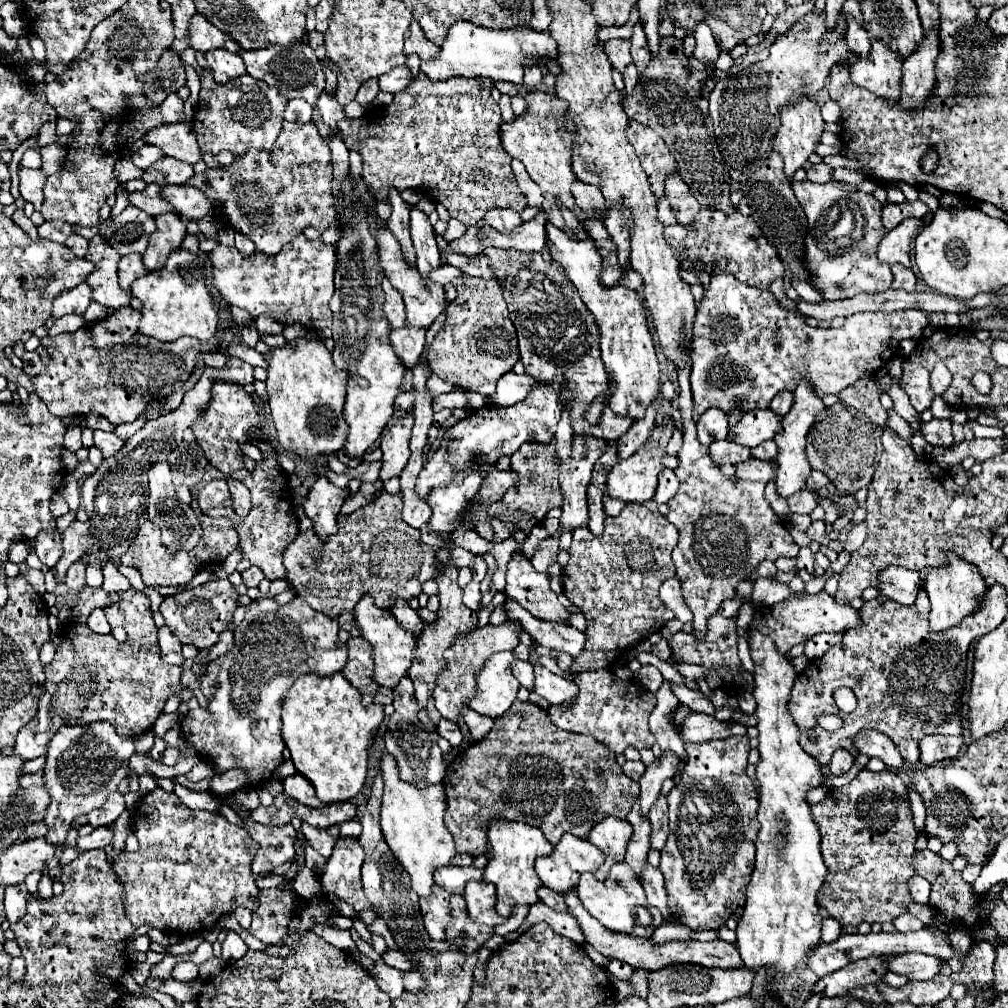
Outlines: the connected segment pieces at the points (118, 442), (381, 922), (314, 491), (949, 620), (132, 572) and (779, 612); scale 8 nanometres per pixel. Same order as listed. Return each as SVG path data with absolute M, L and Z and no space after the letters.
M97 430L97 432L95 432L95 446L103 452L103 456L105 456L105 458L113 456L113 454L123 446L123 442L127 442L127 440L125 440L125 438L117 438L115 434L101 432L101 430Z
M379 918L371 925L368 925L367 928L371 933L381 935L385 939L388 948L398 950L398 946L395 946L395 942L393 941L392 936L390 936L390 930L385 919Z
M317 478L305 496L303 510L307 518L313 522L313 530L321 540L327 540L331 534L337 534L337 516L339 508L349 496L347 490L337 490L337 486L329 486L323 478Z
M951 550L945 552L947 558L947 566L941 568L931 568L925 576L925 590L929 594L931 600L931 614L929 614L929 624L931 630L943 632L955 624L959 624L965 616L973 614L973 610L979 606L981 594L985 592L985 582L979 576L977 566L961 560L957 554L953 554Z
M120 564L118 566L118 570L121 574L128 578L129 582L133 587L144 591L147 594L147 590L149 590L149 588L144 585L141 574L138 570L132 567L125 566L123 564Z
M803 592L803 596L791 596L773 606L755 606L753 620L747 626L747 634L757 630L775 642L779 654L787 654L791 646L807 642L819 632L843 632L857 626L857 622L859 622L859 612L849 608L847 604L837 604L827 592L819 592L819 594Z

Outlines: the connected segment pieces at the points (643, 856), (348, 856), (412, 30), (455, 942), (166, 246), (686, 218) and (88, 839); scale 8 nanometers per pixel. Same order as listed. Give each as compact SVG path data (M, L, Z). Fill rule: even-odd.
M635 804L627 822L633 826L633 836L627 844L625 862L635 872L635 878L641 882L641 872L643 872L643 866L647 862L647 852L649 852L649 818L641 816L639 806Z
M341 838L319 876L325 894L337 894L339 900L347 902L355 908L355 912L363 908L371 908L369 900L361 890L361 864L363 850L355 838Z
M412 19L407 38L405 38L405 52L407 54L415 52L423 60L429 60L429 58L433 58L433 54L437 54L437 48L425 38L423 30L419 28L419 24L415 22L415 19Z
M461 896L451 898L451 922L445 930L445 942L459 948L465 956L473 954L481 948L485 940L493 936L493 928L481 926L467 918L465 914L465 900Z
M167 212L155 216L155 232L149 236L149 246L143 254L143 264L149 272L161 270L167 262L167 256L177 250L185 238L185 224L177 214Z
M673 174L673 178L669 178L669 182L667 182L667 186L665 186L665 196L669 196L671 208L675 210L677 224L693 228L695 216L697 216L697 212L701 210L701 204L699 204L697 198L689 192L687 184L681 180L679 174Z
M99 826L95 828L89 836L79 836L75 850L79 854L87 852L87 850L95 850L95 848L105 848L111 842L111 834L109 834L109 826Z

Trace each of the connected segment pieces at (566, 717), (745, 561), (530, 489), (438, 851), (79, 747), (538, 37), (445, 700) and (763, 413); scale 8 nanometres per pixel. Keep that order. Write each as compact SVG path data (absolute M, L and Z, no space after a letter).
M609 668L585 670L579 672L573 680L579 686L577 698L573 698L569 706L551 706L547 710L555 726L565 732L589 734L597 742L605 744L613 754L623 754L627 746L637 750L653 746L653 734L649 732L647 720L657 700L651 692L647 692L637 682L617 678Z
M689 368L679 370L679 410L683 414L683 446L677 454L679 466L675 474L681 482L679 492L669 500L669 514L665 516L677 530L679 530L679 544L673 550L673 562L677 568L677 576L681 578L683 598L689 610L693 612L693 634L705 634L707 618L719 610L719 604L727 598L733 598L735 586L745 580L763 560L775 562L781 556L795 558L799 546L793 542L789 534L789 524L779 518L769 502L765 500L765 486L767 482L775 480L775 466L771 462L761 460L747 460L735 466L736 477L725 476L709 458L709 448L697 440L697 430L693 422L693 398L689 390Z
M555 438L551 442L539 444L539 442L527 442L521 444L521 448L511 456L511 470L517 472L517 484L499 500L489 506L489 516L501 520L501 522L511 522L519 526L525 534L531 532L533 526L539 526L545 518L545 514L561 506L563 494L559 490L559 462L557 462L557 446Z
M383 754L379 760L379 768L385 782L385 794L381 804L381 830L385 836L385 842L393 850L393 854L399 858L403 868L411 876L413 890L419 896L427 896L433 886L433 870L441 866L449 866L451 858L455 856L453 836L445 826L445 810L447 800L441 784L417 788L409 782L403 782L399 776L397 762L391 754Z
M91 722L83 726L61 726L53 740L49 742L49 756L47 756L47 766L45 766L45 786L51 794L51 804L45 814L45 824L49 826L47 840L53 844L61 844L67 836L67 830L71 828L71 822L79 814L87 814L95 808L101 808L103 802L107 800L109 792L115 792L119 782L127 776L129 772L129 758L135 752L133 740L123 738L117 734L115 726L111 722Z
M457 22L449 28L437 58L429 62L421 62L421 72L431 82L443 82L455 76L463 76L463 78L487 76L493 82L507 80L513 84L521 84L521 78L523 78L521 64L533 64L535 58L541 58L541 60L557 58L557 50L553 46L553 38L549 30L539 32L529 26L517 26L513 30L487 30L487 28L473 26L469 22Z
M503 622L499 626L487 624L483 628L459 634L457 642L445 650L447 666L437 676L433 698L435 698L437 710L447 720L457 722L457 718L461 716L461 708L467 707L467 704L475 697L477 692L475 674L477 674L477 670L481 670L485 660L491 654L497 654L497 652L503 652L503 650L513 650L519 644L519 634L521 634L521 628L515 622Z
M751 410L745 414L735 428L729 430L727 440L745 448L755 448L765 440L771 440L777 434L777 426L783 416L773 414L773 410Z

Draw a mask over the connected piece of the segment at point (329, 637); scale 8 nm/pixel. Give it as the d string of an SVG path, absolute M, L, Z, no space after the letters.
M295 596L295 598L293 598L289 604L285 604L285 606L279 606L273 598L253 600L253 604L249 606L249 610L247 610L243 622L237 624L237 628L235 628L235 632L233 632L233 636L235 636L235 646L233 646L225 656L221 656L221 658L217 658L215 662L211 662L209 668L207 668L207 674L201 678L201 692L203 692L205 698L209 700L209 710L197 708L197 710L189 710L189 712L187 712L187 716L185 716L183 722L181 722L181 732L183 732L185 742L191 744L191 746L197 750L197 754L199 754L201 758L211 760L221 772L227 772L229 768L241 768L241 770L245 770L245 772L249 774L249 778L251 778L251 782L249 782L251 788L259 788L261 784L265 784L267 778L273 776L273 770L283 762L281 752L283 752L283 748L285 748L285 742L283 742L283 738L281 738L281 704L283 704L283 698L285 698L287 690L289 690L291 684L295 682L295 678L299 678L301 674L309 674L309 672L329 676L329 674L335 674L335 672L343 670L343 666L347 664L347 646L339 642L337 632L339 632L337 622L333 622L331 618L325 618L325 614L313 610L313 608L311 608L305 600L301 600L299 596Z

